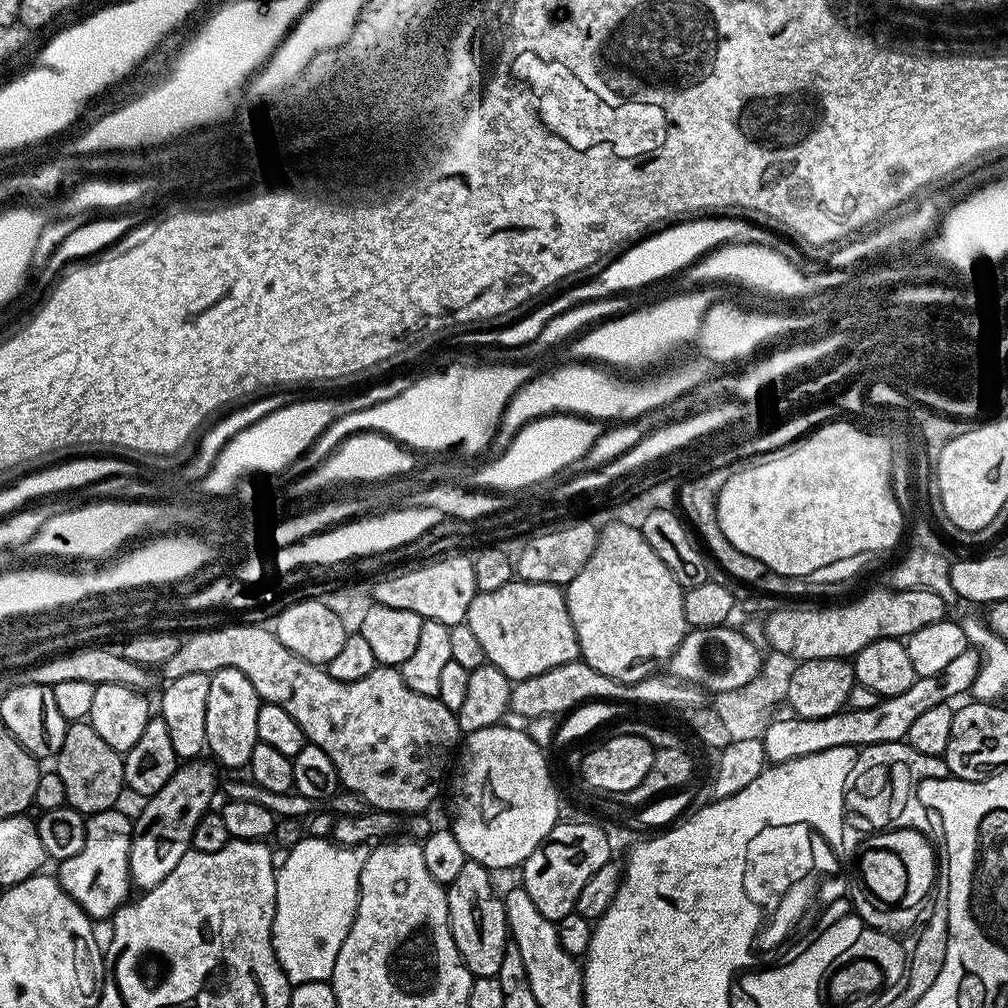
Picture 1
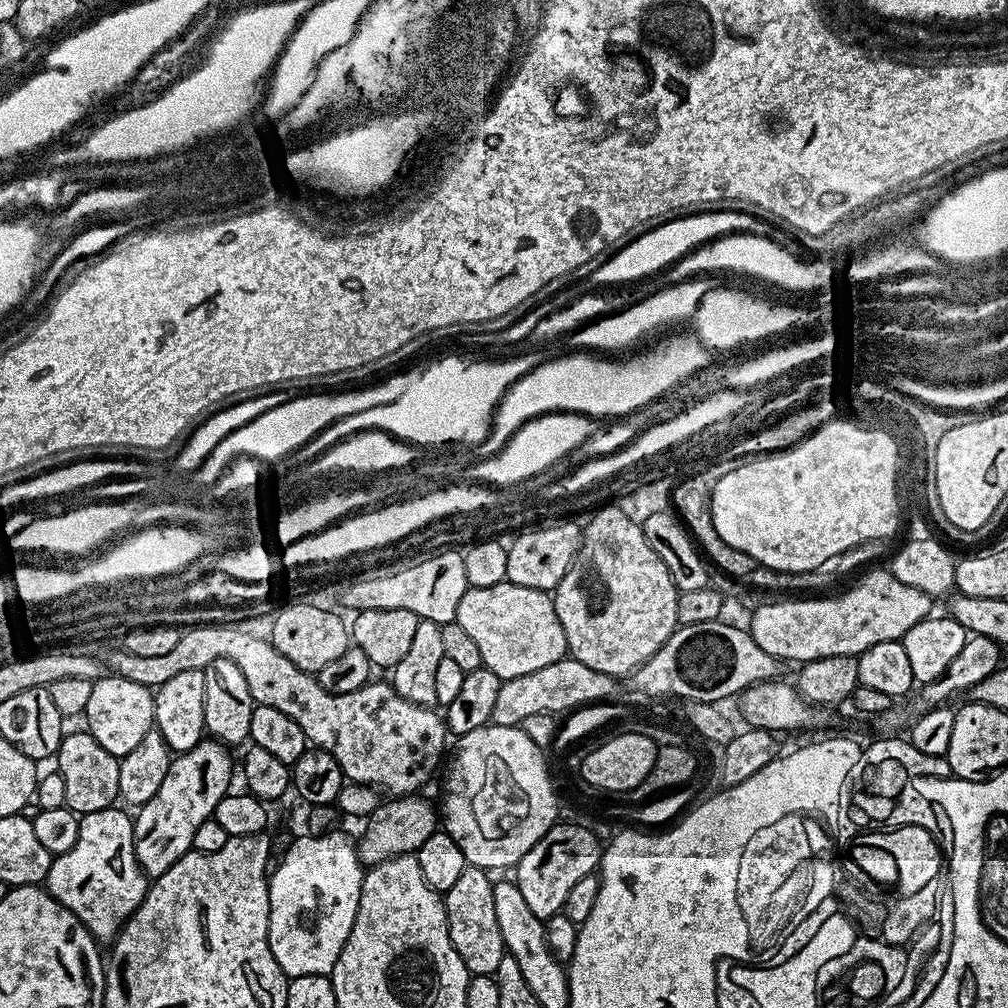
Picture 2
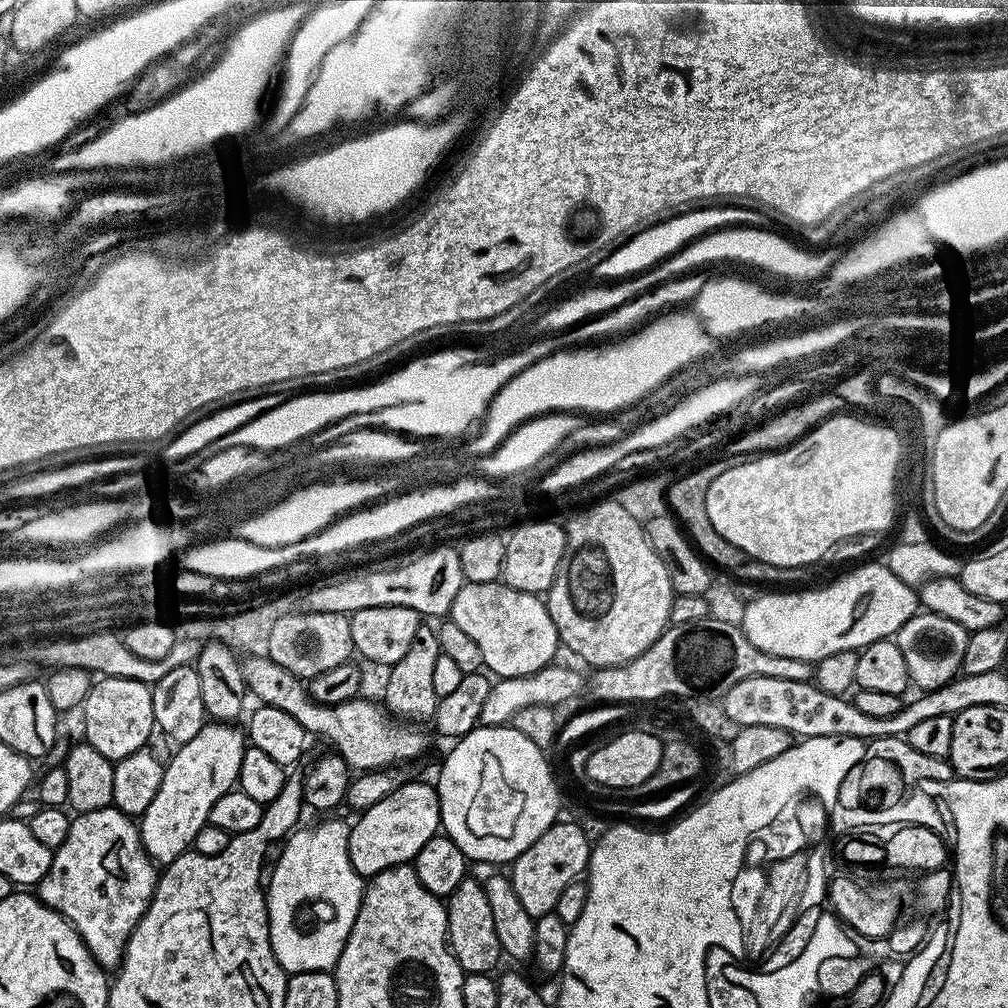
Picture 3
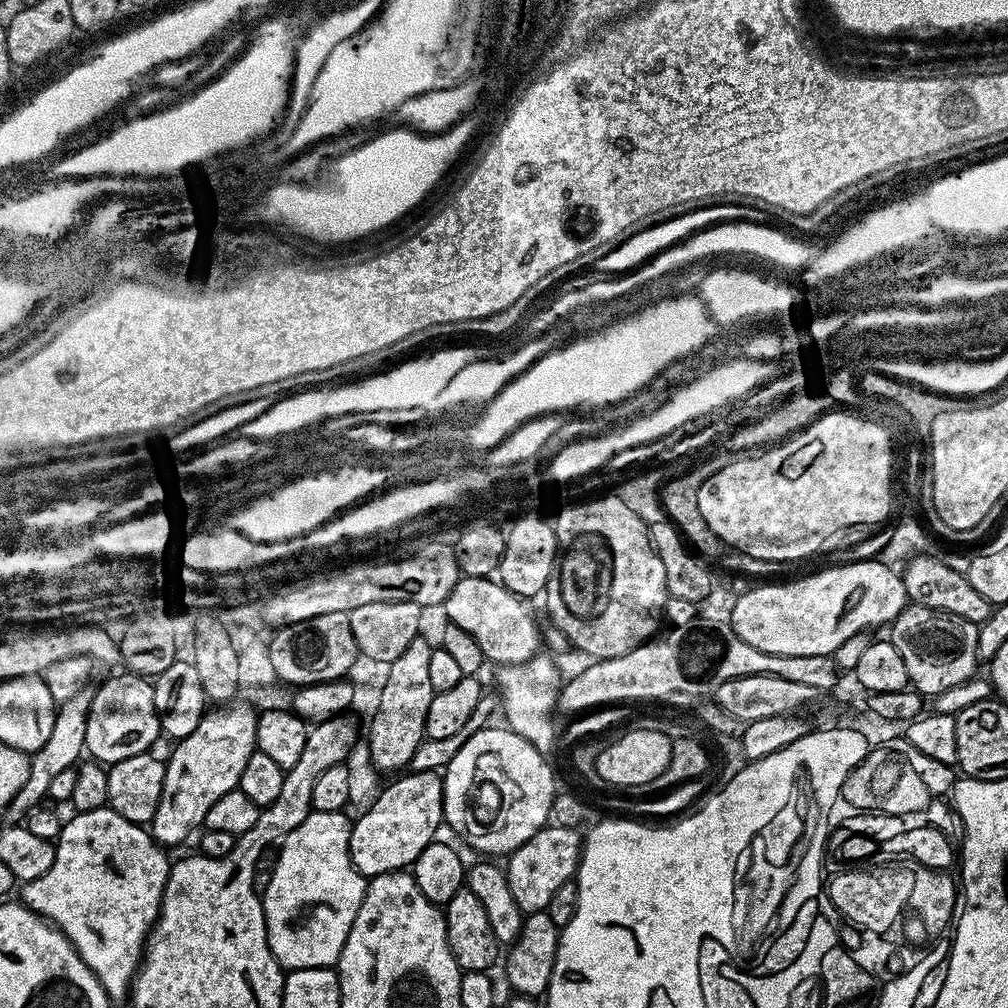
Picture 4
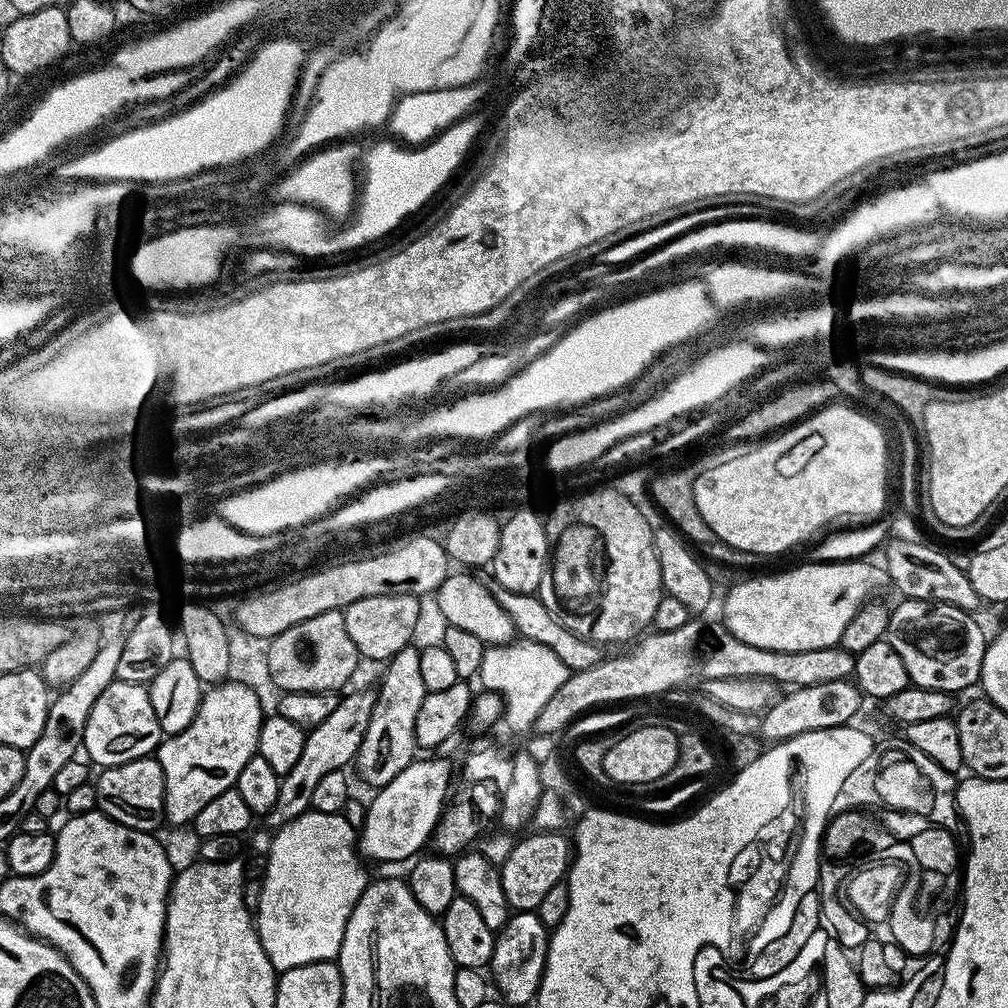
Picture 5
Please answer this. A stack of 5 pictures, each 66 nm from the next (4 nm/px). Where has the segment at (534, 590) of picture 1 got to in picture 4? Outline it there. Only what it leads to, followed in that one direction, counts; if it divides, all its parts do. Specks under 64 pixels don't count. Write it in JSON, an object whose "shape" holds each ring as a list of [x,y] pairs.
{"shape":[[[461,575],[460,581],[450,590],[442,605],[451,623],[462,626],[470,638],[482,646],[485,661],[505,664],[521,664],[532,659],[542,648],[542,628],[536,625],[532,612],[525,601],[515,596],[510,589],[487,576],[472,577]]]}

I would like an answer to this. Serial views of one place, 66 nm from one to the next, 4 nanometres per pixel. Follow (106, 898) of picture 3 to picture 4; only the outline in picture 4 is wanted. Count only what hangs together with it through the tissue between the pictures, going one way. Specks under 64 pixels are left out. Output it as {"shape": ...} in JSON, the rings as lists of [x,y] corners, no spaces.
{"shape":[[[107,806],[89,812],[76,812],[73,820],[63,825],[55,841],[56,857],[54,866],[42,874],[42,878],[27,881],[19,889],[19,899],[30,910],[44,917],[49,924],[55,924],[64,933],[69,942],[76,947],[82,962],[104,987],[109,1001],[127,1001],[132,981],[140,969],[152,925],[160,916],[160,903],[164,897],[164,887],[168,881],[170,859],[163,847],[152,839],[147,827],[122,818]]]}

